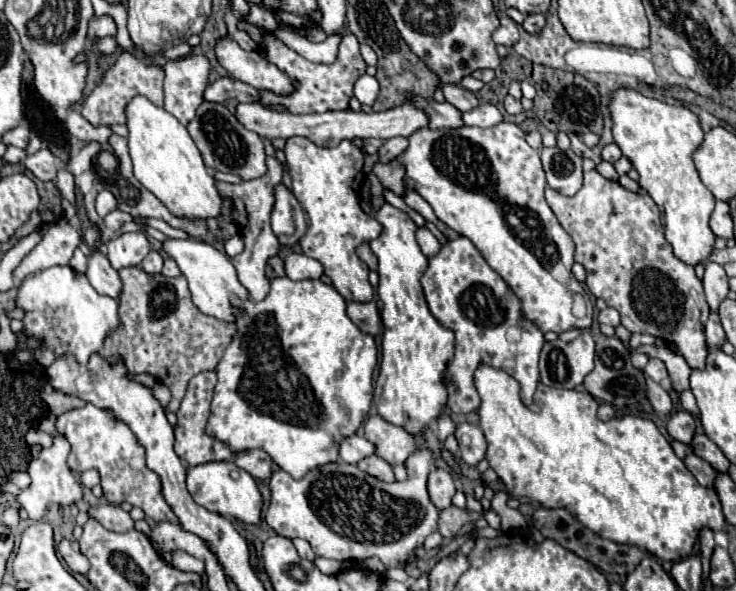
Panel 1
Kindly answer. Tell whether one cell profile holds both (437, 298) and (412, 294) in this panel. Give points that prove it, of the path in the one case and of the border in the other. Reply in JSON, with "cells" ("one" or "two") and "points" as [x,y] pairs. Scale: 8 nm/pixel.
{"cells":"two","points":[[427,256],[428,268],[422,275],[420,283],[428,302],[428,307],[434,314],[434,317],[444,327],[454,332],[454,350]]}

